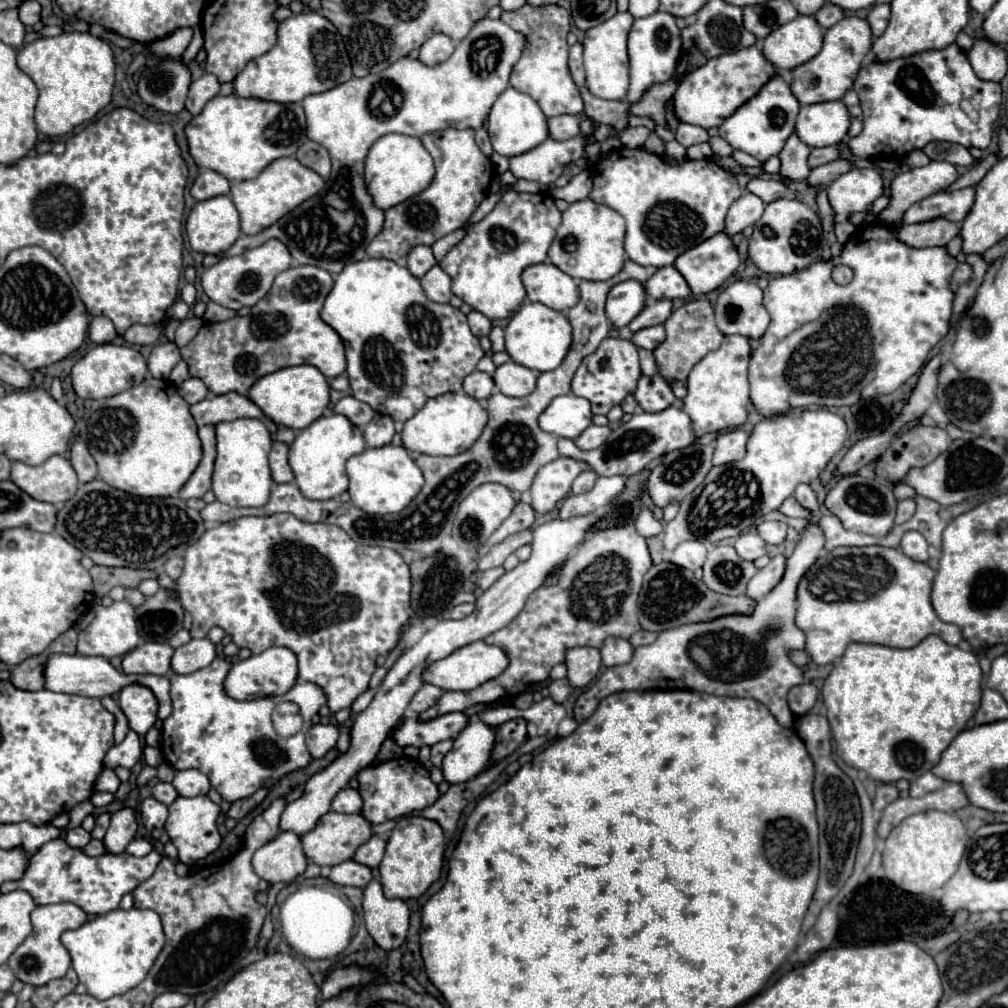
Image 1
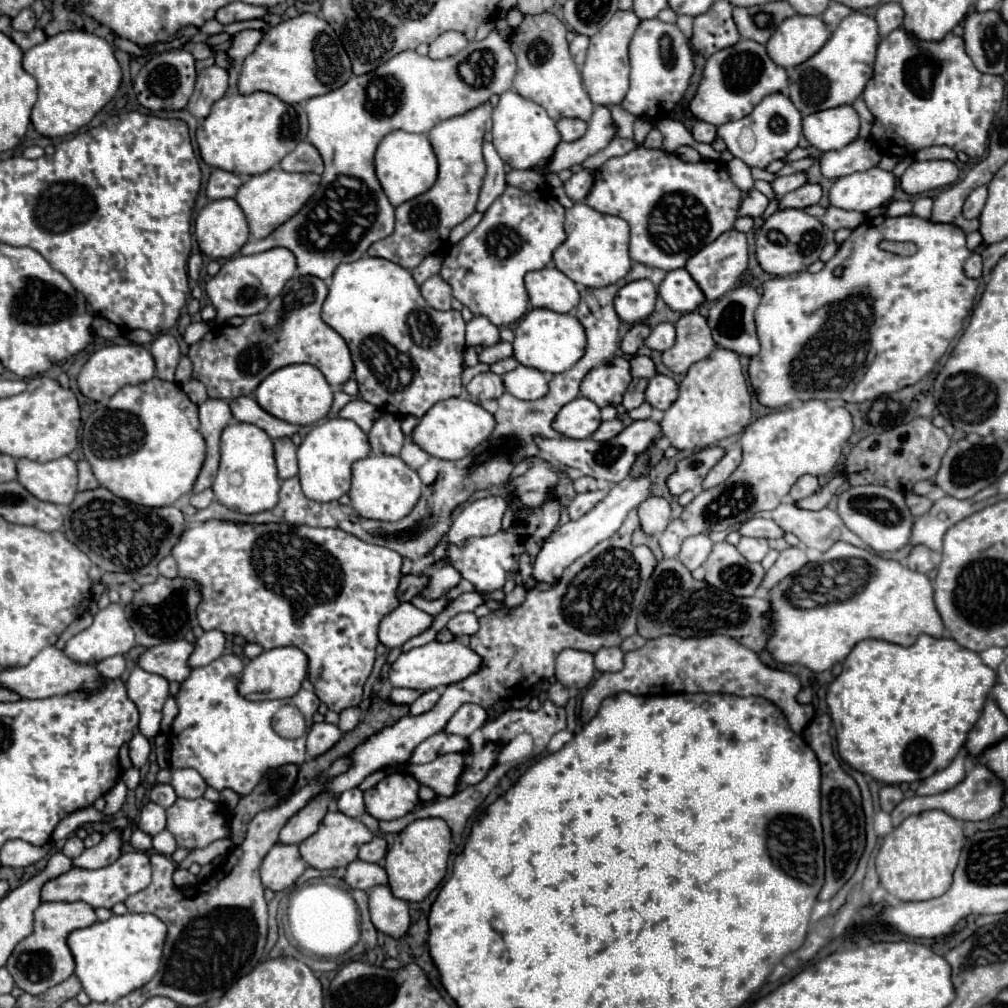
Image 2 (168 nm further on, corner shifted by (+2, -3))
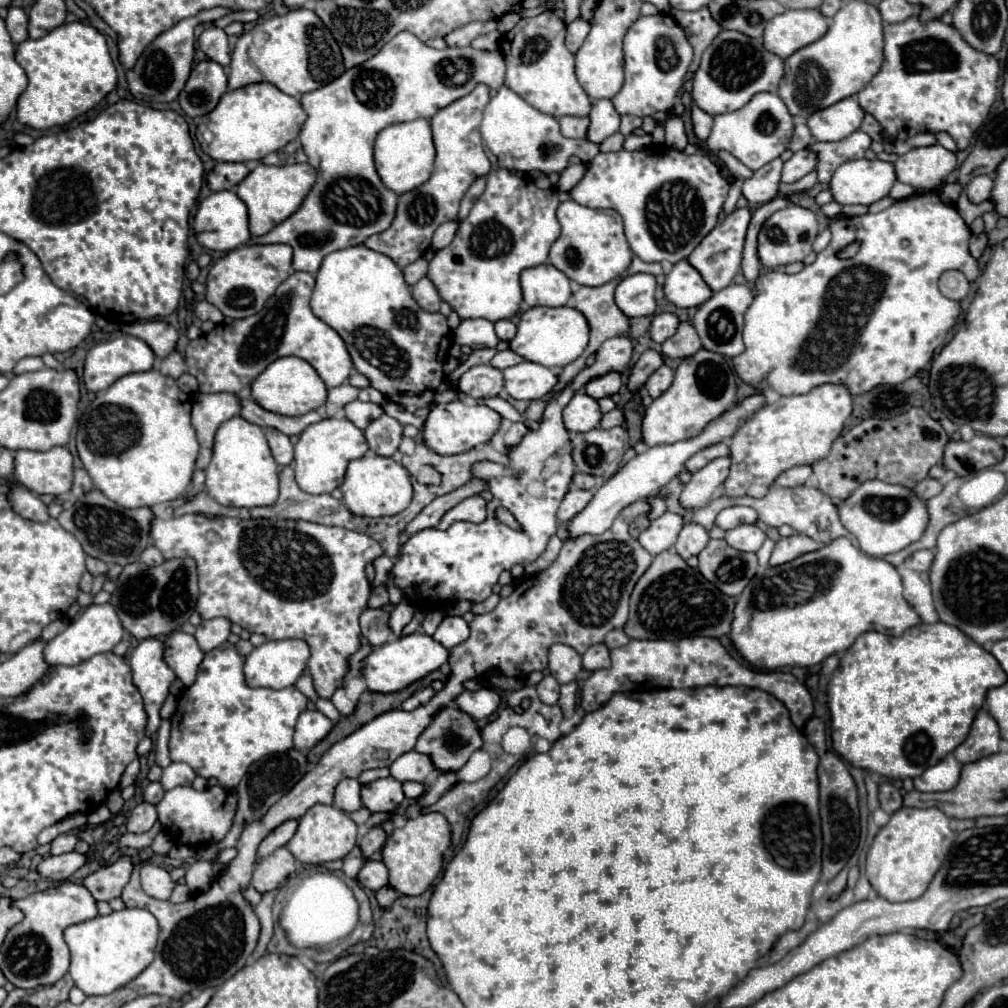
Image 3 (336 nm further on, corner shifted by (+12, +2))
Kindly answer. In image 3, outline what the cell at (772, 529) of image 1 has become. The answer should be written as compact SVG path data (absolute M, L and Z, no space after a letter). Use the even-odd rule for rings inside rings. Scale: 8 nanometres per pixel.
M732 506L732 508L726 508L718 514L716 526L720 526L722 530L732 530L740 524L754 524L756 520L758 520L756 510L752 510L748 506Z

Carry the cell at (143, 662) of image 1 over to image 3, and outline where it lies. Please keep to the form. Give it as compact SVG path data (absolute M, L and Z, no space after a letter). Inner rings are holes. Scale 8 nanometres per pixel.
M172 632L164 638L164 662L168 662L184 686L194 682L202 658L204 652L198 648L194 636L186 632Z

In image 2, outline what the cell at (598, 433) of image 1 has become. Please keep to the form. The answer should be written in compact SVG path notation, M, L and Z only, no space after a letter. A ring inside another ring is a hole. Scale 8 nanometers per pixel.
M620 419L604 421L604 423L598 427L598 431L592 435L592 439L596 439L596 441L608 441L608 439L616 437L622 429L624 429L624 425L622 425L622 421L620 421Z

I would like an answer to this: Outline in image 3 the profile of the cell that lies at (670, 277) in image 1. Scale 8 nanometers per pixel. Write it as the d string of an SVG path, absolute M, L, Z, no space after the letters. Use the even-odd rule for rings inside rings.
M684 260L672 266L666 274L664 296L678 308L700 306L712 296L712 290L706 286L702 276Z

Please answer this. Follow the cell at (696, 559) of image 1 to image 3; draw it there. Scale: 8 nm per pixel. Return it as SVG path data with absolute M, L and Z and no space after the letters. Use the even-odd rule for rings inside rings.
M684 524L684 528L680 530L678 534L678 540L674 544L674 550L684 558L688 560L690 556L696 556L706 544L708 544L710 536L708 532L700 526L700 524Z

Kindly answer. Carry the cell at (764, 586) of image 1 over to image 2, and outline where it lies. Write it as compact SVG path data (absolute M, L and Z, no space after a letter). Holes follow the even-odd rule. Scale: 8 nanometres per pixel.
M788 547L780 553L778 561L766 571L766 579L762 581L764 589L774 587L774 583L780 583L786 575L792 575L794 571L802 569L808 563L806 551L802 547Z

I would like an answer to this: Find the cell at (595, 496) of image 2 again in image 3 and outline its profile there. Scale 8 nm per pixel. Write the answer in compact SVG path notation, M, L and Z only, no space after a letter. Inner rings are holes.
M568 490L558 508L558 520L568 522L570 518L574 518L590 502L590 498L592 498L590 490Z

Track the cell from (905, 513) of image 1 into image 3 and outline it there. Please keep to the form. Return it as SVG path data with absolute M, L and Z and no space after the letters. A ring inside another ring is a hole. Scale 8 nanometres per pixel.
M926 478L922 482L918 482L914 488L914 494L920 498L920 500L928 500L932 496L936 496L940 490L942 490L942 484L938 480L932 480L932 478Z

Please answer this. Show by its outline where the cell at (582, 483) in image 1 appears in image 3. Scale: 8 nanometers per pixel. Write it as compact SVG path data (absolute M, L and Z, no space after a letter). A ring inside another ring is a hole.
M574 474L574 478L572 478L572 486L574 488L586 488L586 490L590 490L590 488L594 488L594 476L590 476L590 474Z

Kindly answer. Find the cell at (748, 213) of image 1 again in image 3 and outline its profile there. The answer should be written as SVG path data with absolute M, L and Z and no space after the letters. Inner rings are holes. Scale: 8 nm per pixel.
M776 158L762 166L760 170L754 172L752 178L748 178L742 186L744 198L752 206L760 206L776 198L778 194L778 184L780 184L780 170L782 170L782 160Z

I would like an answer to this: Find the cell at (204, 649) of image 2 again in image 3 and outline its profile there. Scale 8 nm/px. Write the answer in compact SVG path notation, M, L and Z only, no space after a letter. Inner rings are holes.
M226 618L204 620L204 622L196 628L196 634L194 634L200 650L204 650L204 652L222 646L228 636L230 636L230 622L228 622Z

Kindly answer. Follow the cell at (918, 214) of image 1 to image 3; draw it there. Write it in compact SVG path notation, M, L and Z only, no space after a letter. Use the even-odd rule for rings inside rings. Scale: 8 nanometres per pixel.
M976 176L966 186L966 196L972 204L980 204L990 198L990 190L992 190L992 176Z

